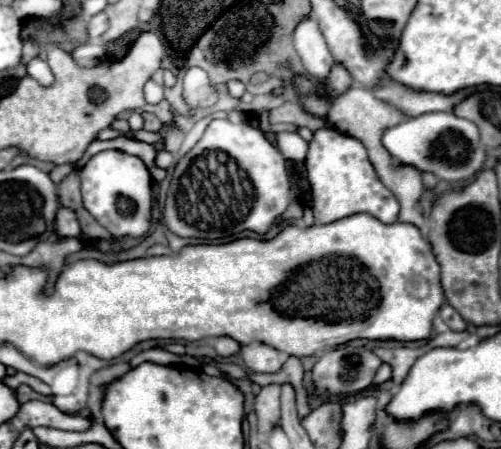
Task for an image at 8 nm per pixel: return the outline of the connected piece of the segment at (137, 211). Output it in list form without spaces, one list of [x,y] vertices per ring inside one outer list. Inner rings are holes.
[[[117,149],[93,155],[81,171],[81,195],[87,211],[111,237],[143,237],[151,227],[151,175],[135,155]]]

